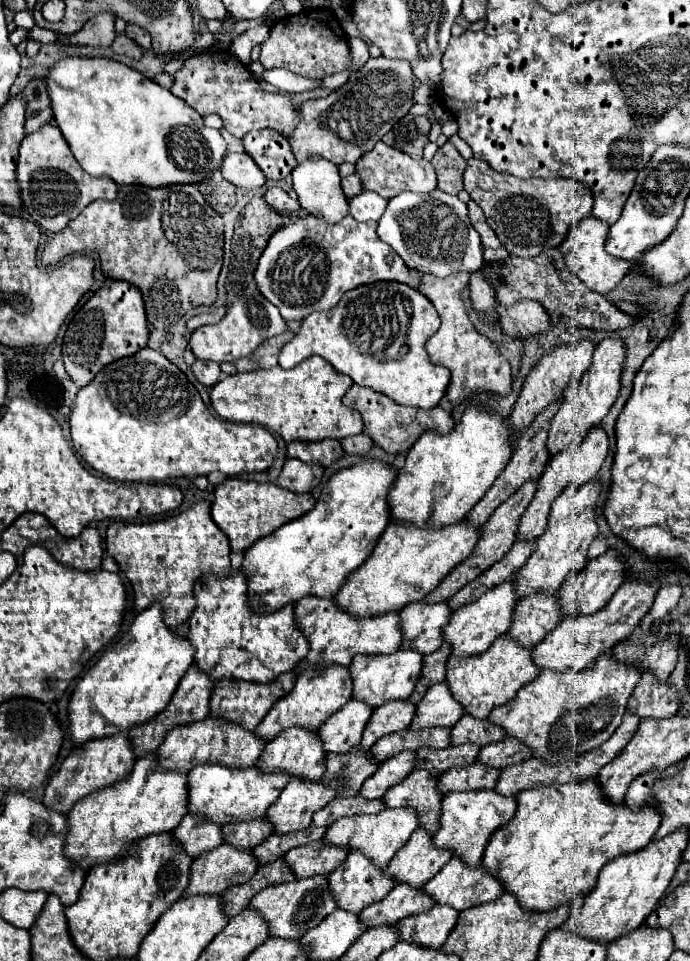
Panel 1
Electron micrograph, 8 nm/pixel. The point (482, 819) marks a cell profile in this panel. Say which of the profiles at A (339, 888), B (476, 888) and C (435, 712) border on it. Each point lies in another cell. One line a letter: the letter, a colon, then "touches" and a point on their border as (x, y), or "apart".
A: apart
B: touches (466, 862)
C: apart

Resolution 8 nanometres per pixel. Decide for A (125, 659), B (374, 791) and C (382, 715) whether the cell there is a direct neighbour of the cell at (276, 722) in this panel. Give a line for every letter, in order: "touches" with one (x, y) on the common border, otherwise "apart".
A: apart
B: apart
C: apart

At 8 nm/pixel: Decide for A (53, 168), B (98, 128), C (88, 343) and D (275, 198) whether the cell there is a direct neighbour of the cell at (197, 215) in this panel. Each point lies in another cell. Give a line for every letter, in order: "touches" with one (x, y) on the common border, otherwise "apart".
A: touches (86, 206)
B: touches (158, 187)
C: touches (141, 296)
D: apart

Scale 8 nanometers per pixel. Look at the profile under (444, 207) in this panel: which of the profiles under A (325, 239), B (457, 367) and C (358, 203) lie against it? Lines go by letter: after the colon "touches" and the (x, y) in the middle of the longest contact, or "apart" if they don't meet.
A: touches (394, 250)
B: touches (444, 276)
C: touches (383, 211)

